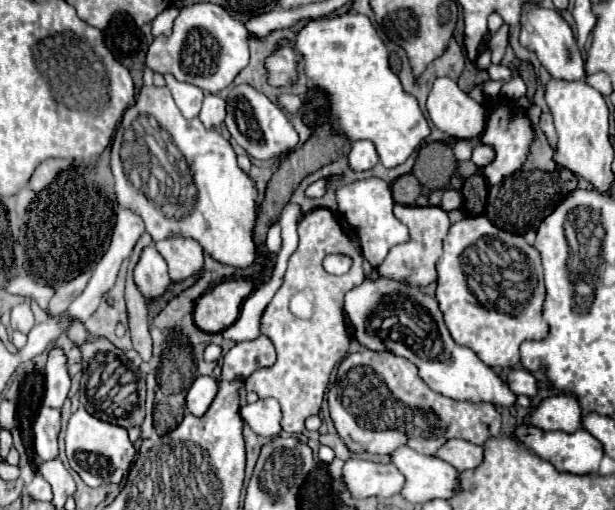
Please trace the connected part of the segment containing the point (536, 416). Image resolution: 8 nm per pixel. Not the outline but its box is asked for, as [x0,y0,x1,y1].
[526,394,582,432]

